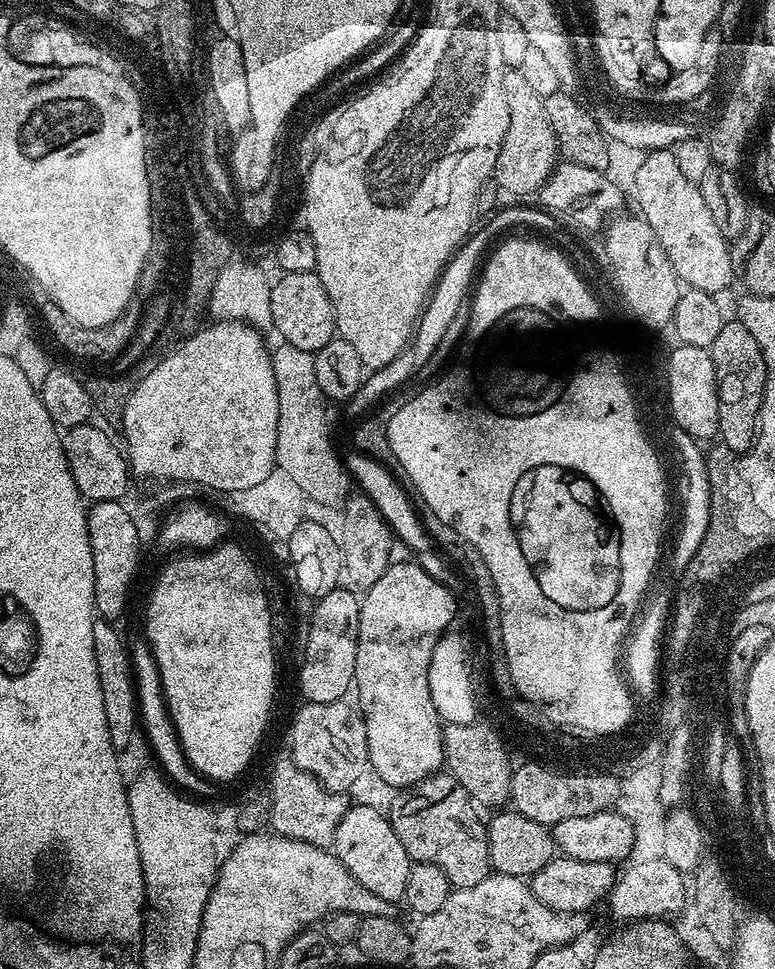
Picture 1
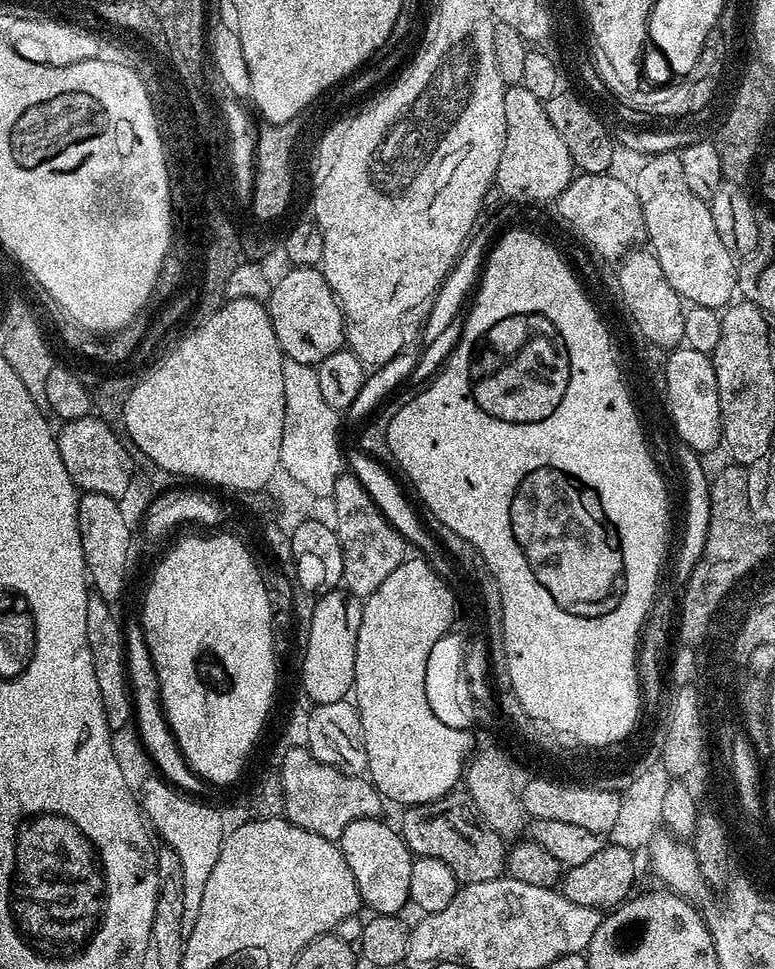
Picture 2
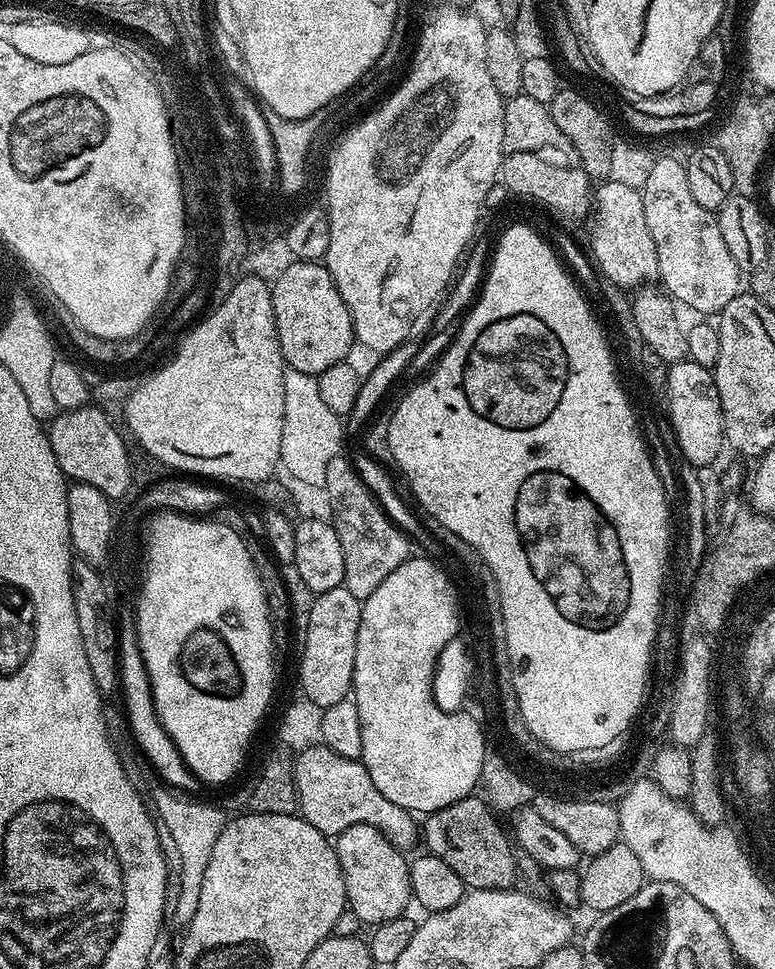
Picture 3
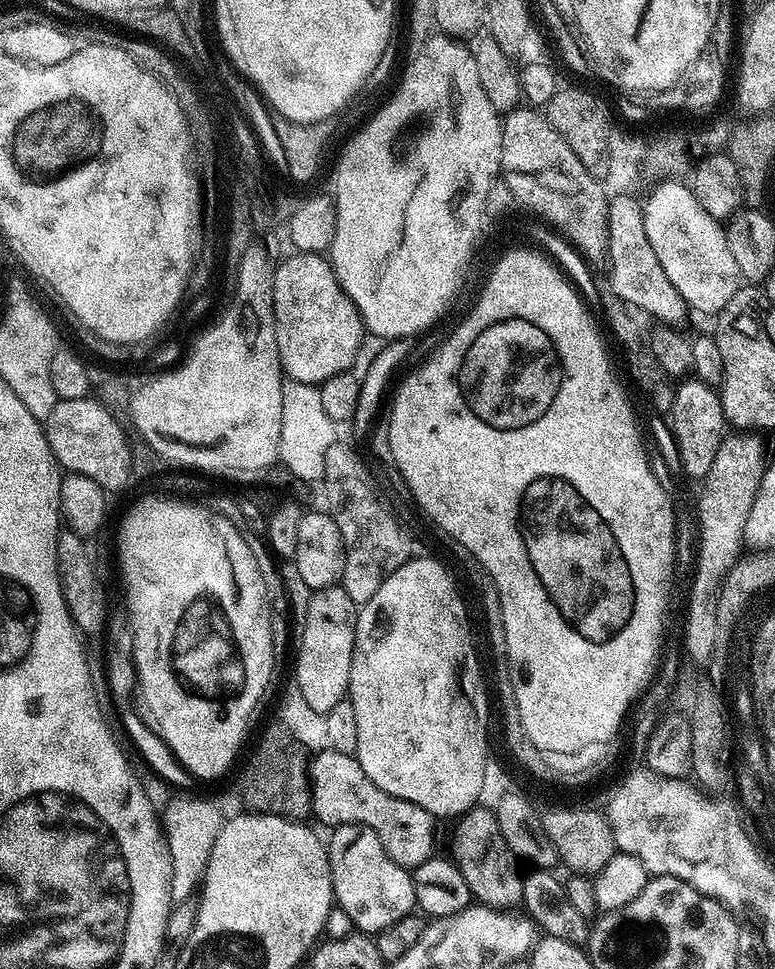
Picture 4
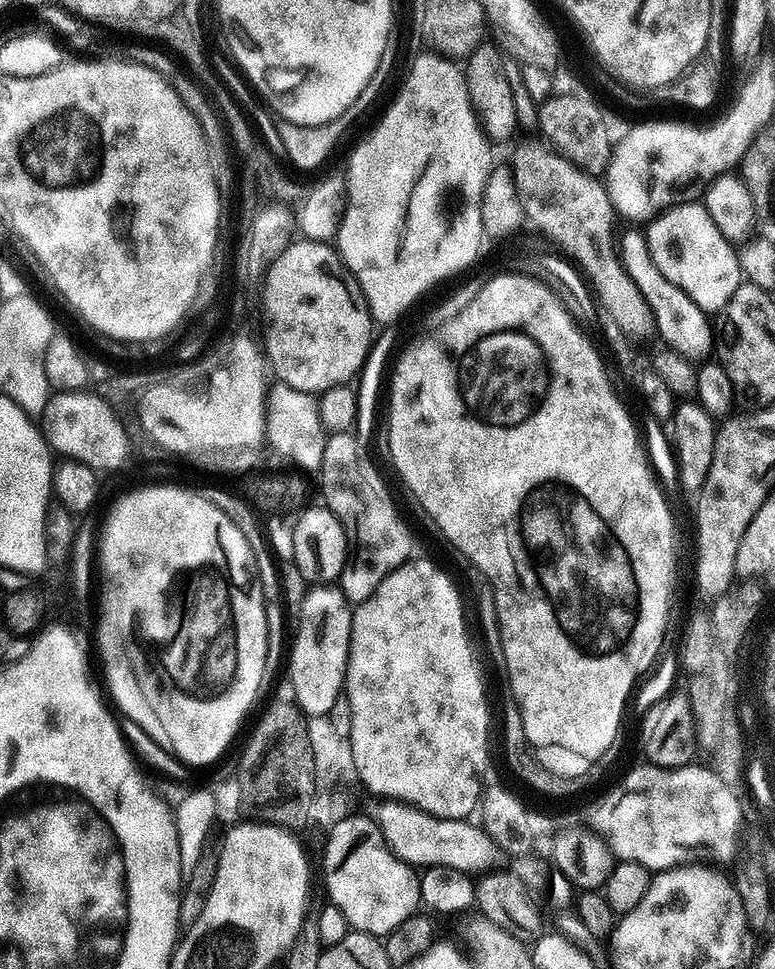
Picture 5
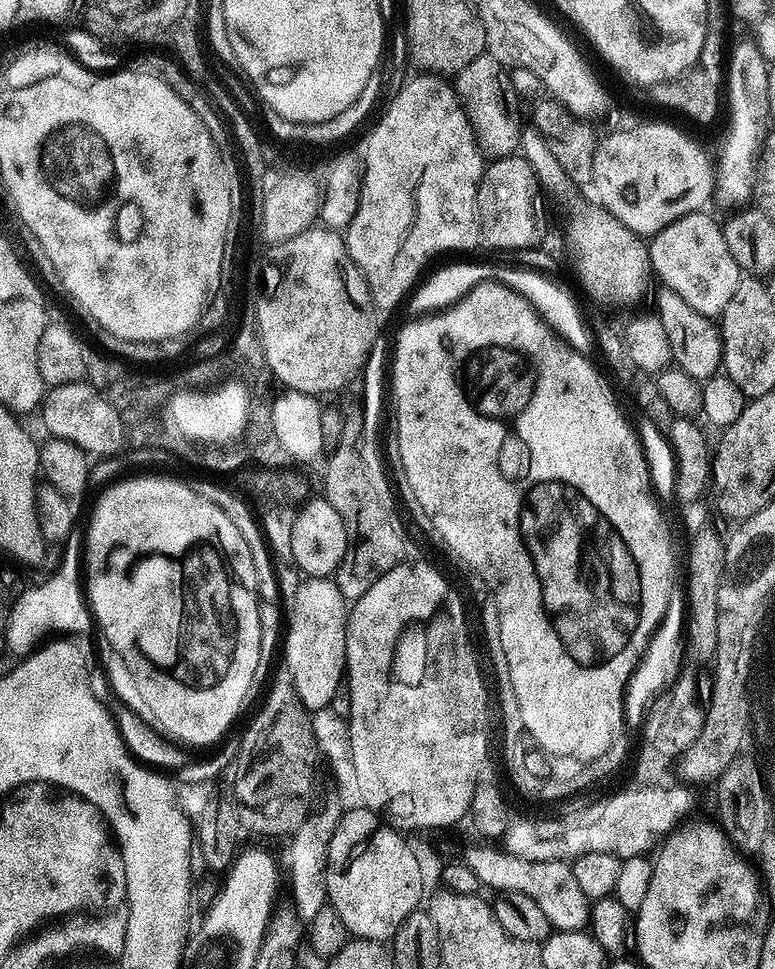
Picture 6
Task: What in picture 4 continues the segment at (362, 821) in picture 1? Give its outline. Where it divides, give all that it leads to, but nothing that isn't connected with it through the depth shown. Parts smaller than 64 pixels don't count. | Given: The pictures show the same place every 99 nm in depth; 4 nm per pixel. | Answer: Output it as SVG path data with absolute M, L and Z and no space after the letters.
M342 824L333 832L332 844L330 840L327 845L332 895L338 907L350 914L353 925L361 933L375 934L409 915L416 908L412 873L388 857L378 834L361 824Z

